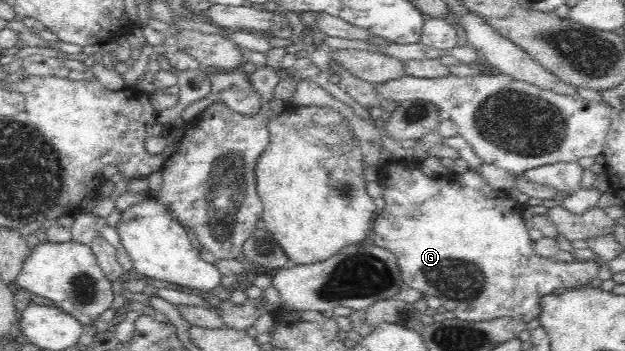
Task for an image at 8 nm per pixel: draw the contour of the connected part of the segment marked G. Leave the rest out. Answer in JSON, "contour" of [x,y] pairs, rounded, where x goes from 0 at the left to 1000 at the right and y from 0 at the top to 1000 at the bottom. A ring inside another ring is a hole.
{"contour":[[[624,470],[618,479],[621,507],[614,513],[614,533],[608,541],[613,558],[616,587],[614,595],[603,607],[595,638],[595,670],[590,684],[608,707],[622,712],[634,729],[635,752],[643,781],[643,798],[651,818],[656,818],[669,835],[674,846],[698,843],[704,849],[706,872],[714,883],[725,889],[730,909],[744,912],[749,917],[778,917],[795,906],[824,906],[838,915],[840,920],[850,912],[858,912],[862,900],[862,855],[869,843],[883,838],[894,821],[922,823],[938,818],[944,803],[950,803],[960,781],[962,752],[957,738],[941,738],[939,744],[898,746],[885,735],[867,735],[864,726],[854,721],[854,664],[848,664],[838,638],[840,627],[835,624],[840,584],[818,567],[808,544],[787,538],[779,516],[766,499],[766,493],[755,487],[750,479],[741,499],[728,499],[720,493],[717,501],[683,501],[675,481],[667,473],[664,479],[653,479],[653,473],[642,476]]]}

